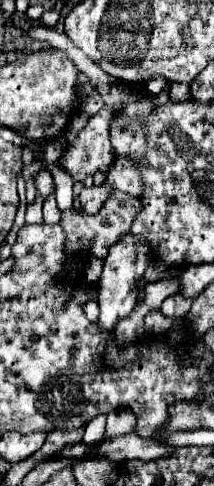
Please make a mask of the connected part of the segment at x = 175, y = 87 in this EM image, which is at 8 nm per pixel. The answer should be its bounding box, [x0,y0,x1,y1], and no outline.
[170,83,190,103]

